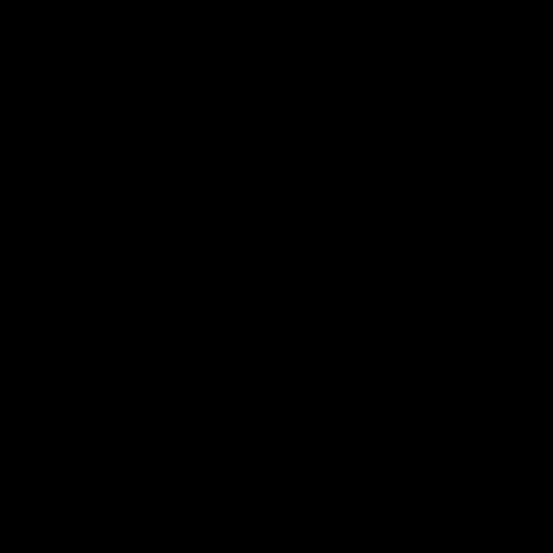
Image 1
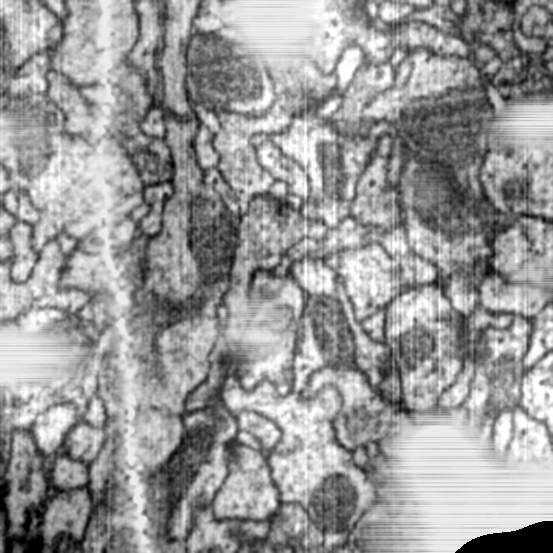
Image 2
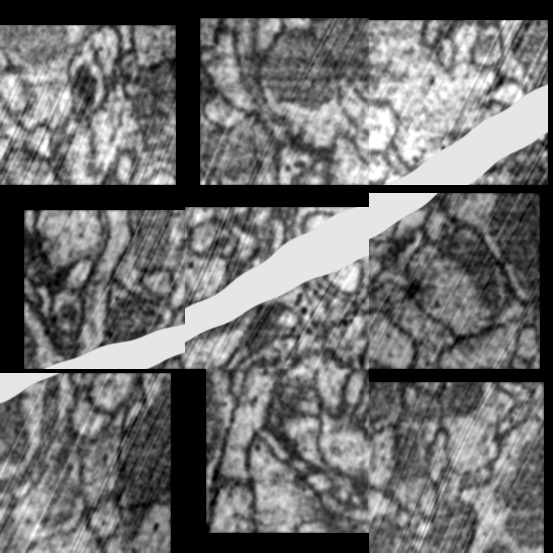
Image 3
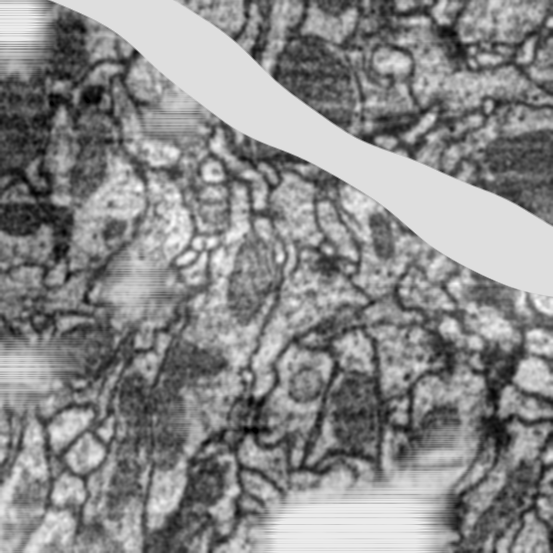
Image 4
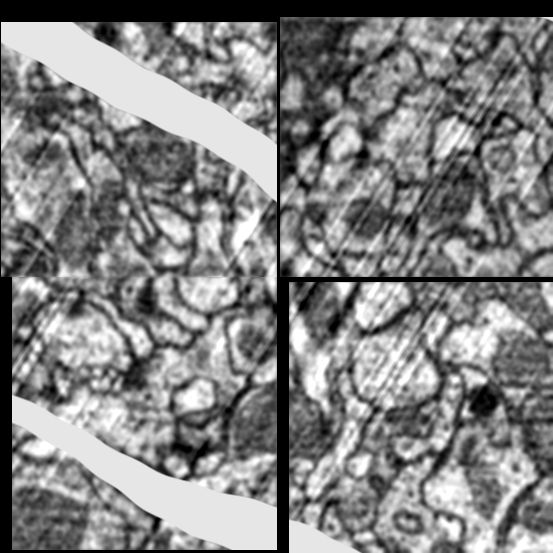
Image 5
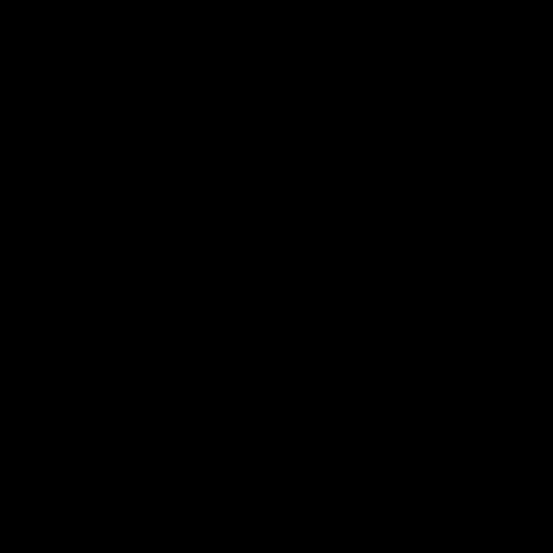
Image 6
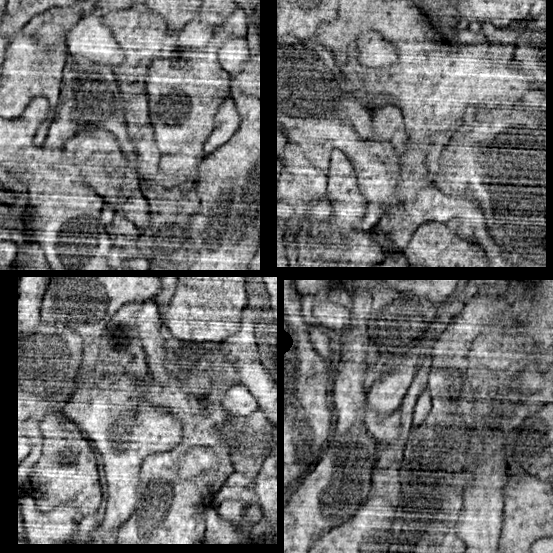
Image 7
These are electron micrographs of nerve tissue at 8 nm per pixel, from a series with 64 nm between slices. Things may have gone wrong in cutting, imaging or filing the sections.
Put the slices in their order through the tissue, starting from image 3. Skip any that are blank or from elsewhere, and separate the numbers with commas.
3, 7, 5, 4, 2

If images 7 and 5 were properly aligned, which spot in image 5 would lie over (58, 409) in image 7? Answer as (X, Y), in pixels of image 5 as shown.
(546, 472)

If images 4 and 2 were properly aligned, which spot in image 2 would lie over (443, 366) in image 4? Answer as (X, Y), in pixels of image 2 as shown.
(409, 290)

